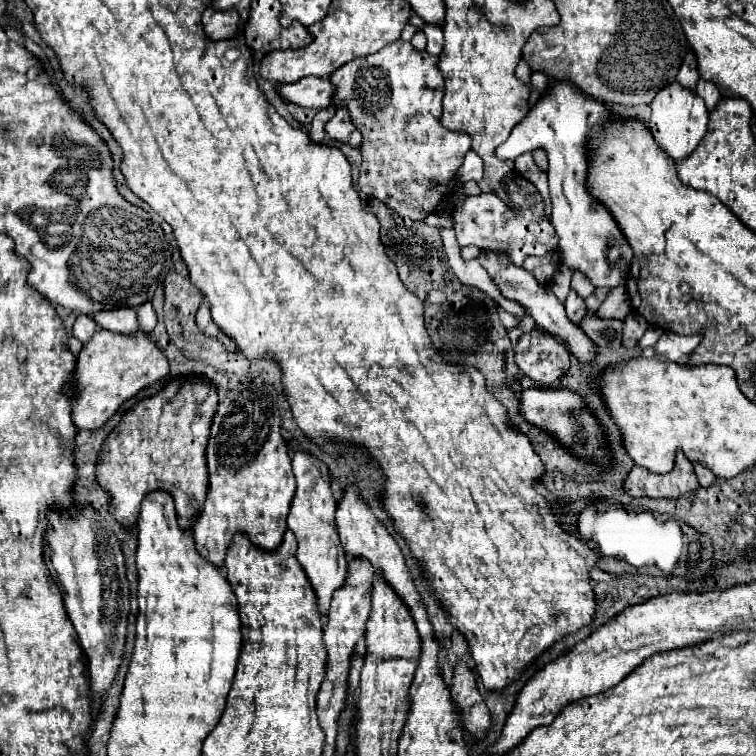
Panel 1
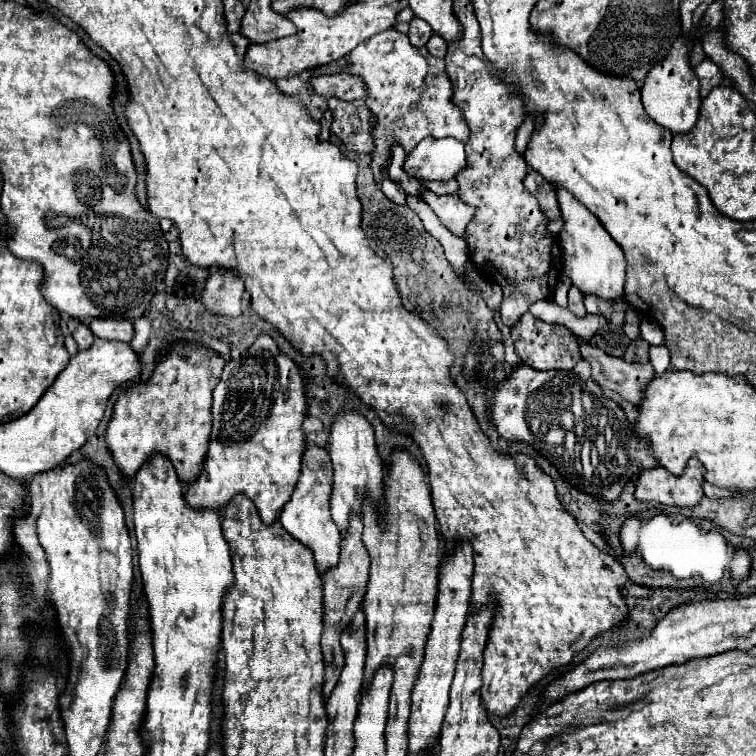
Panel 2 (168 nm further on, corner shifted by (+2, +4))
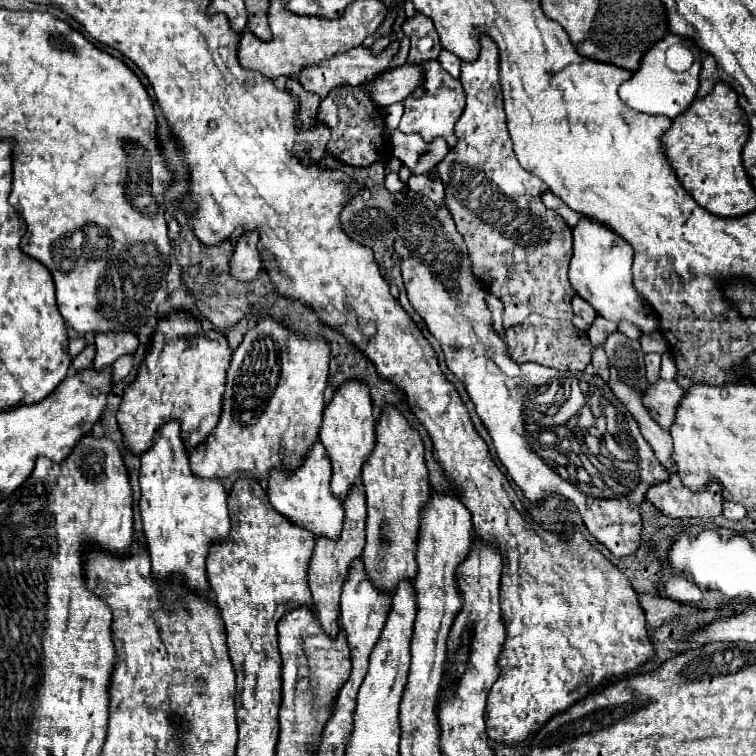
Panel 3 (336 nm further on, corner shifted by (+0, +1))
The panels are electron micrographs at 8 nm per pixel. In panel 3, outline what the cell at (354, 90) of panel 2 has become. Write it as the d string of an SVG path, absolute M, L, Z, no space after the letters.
M402 65L398 69L386 71L382 77L372 79L364 85L364 91L370 89L372 101L380 107L404 101L414 89L424 83L424 71L420 65Z

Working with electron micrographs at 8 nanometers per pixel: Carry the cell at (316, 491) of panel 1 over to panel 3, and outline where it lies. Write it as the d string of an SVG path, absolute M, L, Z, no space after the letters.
M316 441L314 447L306 453L306 459L286 475L286 471L272 471L268 479L268 497L270 503L276 511L280 511L284 517L290 521L306 527L314 535L338 539L342 531L342 521L344 521L344 509L342 509L342 499L334 499L330 491L330 459L326 455L326 449L322 447L320 441Z

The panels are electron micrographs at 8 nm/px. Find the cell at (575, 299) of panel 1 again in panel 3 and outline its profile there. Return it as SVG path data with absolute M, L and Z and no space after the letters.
M576 295L576 297L572 299L572 307L574 307L574 313L576 313L576 315L580 315L586 323L592 323L592 321L594 321L596 311L594 311L594 309L592 309L592 307L582 299L582 297L578 297L578 295Z

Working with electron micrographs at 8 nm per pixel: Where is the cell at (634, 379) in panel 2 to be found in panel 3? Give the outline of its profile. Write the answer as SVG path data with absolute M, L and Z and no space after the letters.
M660 379L656 385L650 385L646 395L642 397L650 415L660 423L664 431L670 431L670 423L674 423L674 415L678 409L678 399L682 399L684 389L674 381Z

